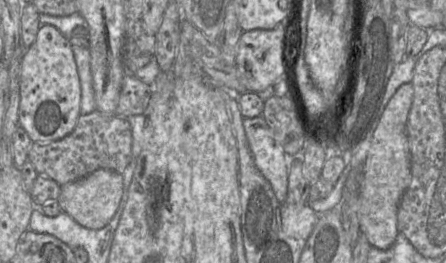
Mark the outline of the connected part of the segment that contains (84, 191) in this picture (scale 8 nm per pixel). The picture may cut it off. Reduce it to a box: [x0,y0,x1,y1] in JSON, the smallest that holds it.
[58,169,123,230]

